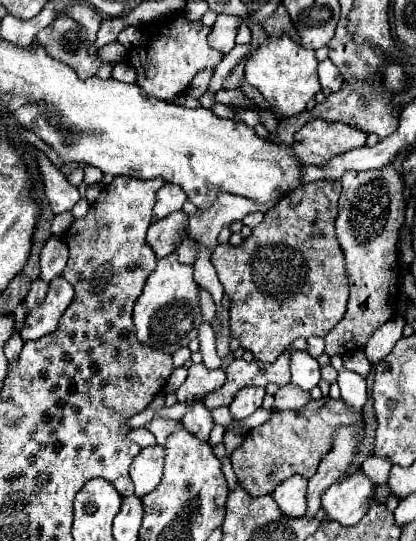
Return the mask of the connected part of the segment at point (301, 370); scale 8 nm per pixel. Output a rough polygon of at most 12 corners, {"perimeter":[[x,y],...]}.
{"perimeter":[[292,353],[292,383],[310,391],[320,381],[320,367],[308,353]]}

